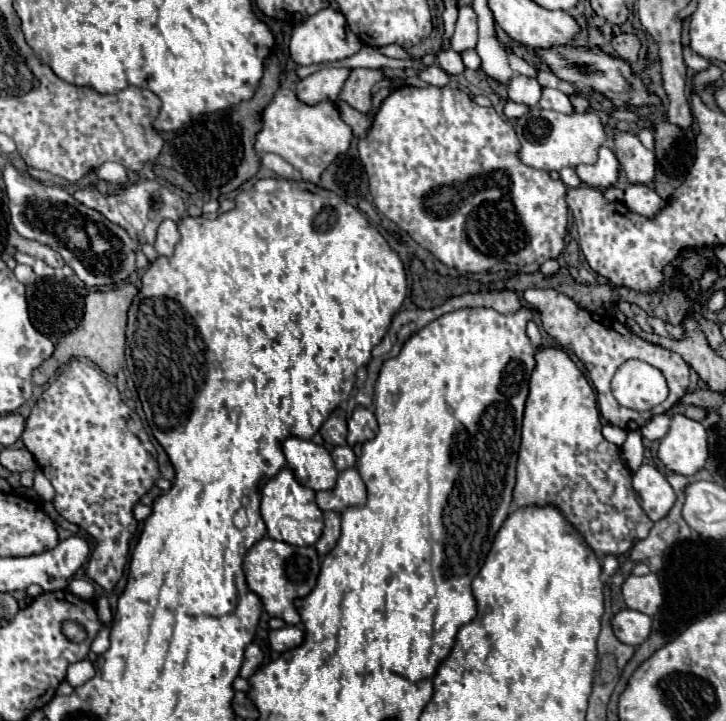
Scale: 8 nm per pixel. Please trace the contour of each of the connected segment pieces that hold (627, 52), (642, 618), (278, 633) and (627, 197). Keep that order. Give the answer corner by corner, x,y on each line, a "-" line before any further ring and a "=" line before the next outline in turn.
618,34
618,36
614,36
612,46
614,46
614,50
616,50
624,60
630,60
630,62
636,62
636,60
638,60
640,42
638,42
636,36
632,36
632,34
=
622,610
612,620
616,638
630,646
638,646
648,638
650,624
652,624
650,616
638,612
638,610
=
284,626
280,630
270,630
268,642
270,642
270,646
276,652
286,652
286,650
292,650
292,648
300,646
302,638
304,638
304,632
300,628
296,628
296,626
=
632,184
624,190
624,204
632,212
640,212
646,218
654,218
656,212
660,212
666,202
648,186
644,184

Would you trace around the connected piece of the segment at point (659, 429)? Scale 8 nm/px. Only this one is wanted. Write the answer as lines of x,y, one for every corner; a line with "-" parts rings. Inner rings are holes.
656,414
642,426
642,436
648,440
660,440
670,430
670,416
668,414

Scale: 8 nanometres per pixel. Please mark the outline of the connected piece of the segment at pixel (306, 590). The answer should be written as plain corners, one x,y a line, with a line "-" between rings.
262,538
260,542
256,542
244,560
248,588
262,600
264,610
270,616
282,618
288,624
300,624
300,614
294,606
294,600
310,594
310,590
316,586
318,572
320,560
314,546
298,548
272,538

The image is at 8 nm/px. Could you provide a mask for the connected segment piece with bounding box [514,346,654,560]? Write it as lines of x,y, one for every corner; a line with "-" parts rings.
556,346
536,348
534,360
536,366
530,376
530,392
524,408
514,502
518,506
554,504
578,528
578,532
586,538
588,546
596,552
600,560
608,554
622,556
630,550
634,542
646,538
654,522
638,504
638,496
632,488
632,474
620,460
620,448
606,442
600,434
602,420
596,406
596,394
580,372
580,368
574,364
574,360
570,360
570,356
562,348

